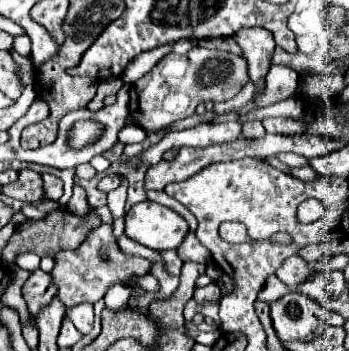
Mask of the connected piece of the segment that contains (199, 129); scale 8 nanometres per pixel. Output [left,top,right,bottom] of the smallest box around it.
[143,120,241,166]

